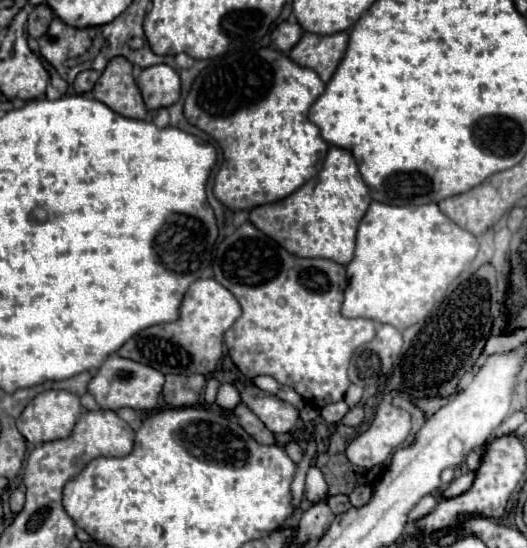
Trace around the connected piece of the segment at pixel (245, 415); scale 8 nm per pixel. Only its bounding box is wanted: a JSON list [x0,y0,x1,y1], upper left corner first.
[233,402,275,444]

